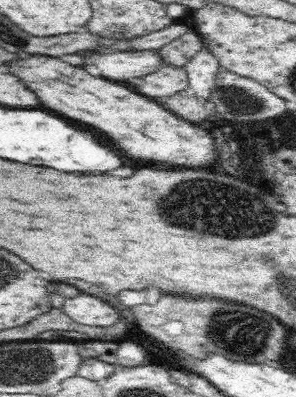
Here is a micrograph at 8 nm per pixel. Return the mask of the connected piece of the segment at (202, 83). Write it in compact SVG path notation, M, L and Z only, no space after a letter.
M203 47L182 68L186 72L188 87L194 92L194 97L203 102L208 101L214 89L214 73L219 69L216 58Z

